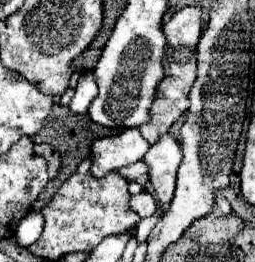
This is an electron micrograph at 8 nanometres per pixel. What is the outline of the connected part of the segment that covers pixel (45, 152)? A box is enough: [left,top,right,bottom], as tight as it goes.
[33,143,61,179]

